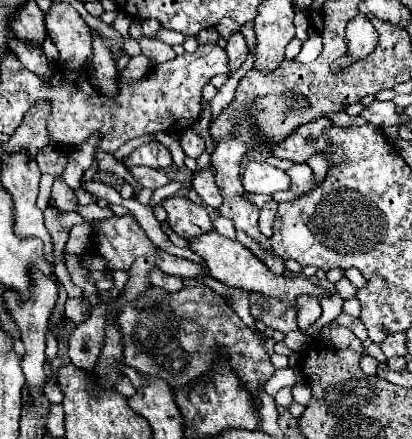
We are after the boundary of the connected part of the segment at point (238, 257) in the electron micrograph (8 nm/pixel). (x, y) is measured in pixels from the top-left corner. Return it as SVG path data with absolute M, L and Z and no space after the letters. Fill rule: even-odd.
M210 231L210 233L204 233L204 235L198 235L198 237L190 237L188 239L188 247L200 255L212 277L230 285L230 287L240 287L240 289L248 289L248 291L260 291L264 295L270 295L270 297L278 297L290 305L296 307L296 297L302 295L302 293L314 293L318 299L322 299L326 295L326 289L318 287L318 285L312 285L306 277L302 275L296 275L296 277L288 277L286 275L274 275L270 273L270 269L266 269L266 265L262 265L262 261L258 261L240 241L230 241L228 237L220 235L218 231Z

